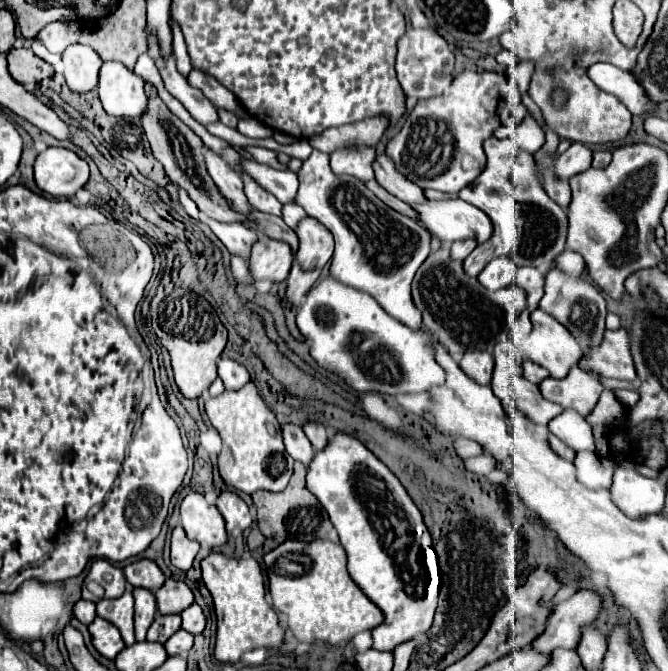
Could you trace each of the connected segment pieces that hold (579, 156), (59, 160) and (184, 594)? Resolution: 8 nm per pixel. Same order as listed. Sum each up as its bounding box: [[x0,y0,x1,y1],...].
[[554,142,592,178],[34,148,88,198],[154,578,194,614]]

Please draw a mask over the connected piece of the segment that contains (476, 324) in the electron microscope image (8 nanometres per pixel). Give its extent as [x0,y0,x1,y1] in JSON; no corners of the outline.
[412,244,526,354]

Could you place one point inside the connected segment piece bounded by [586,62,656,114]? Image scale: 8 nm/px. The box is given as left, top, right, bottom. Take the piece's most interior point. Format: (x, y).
(622, 84)

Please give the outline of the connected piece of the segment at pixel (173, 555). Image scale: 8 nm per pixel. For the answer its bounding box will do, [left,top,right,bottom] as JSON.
[170,526,200,570]

